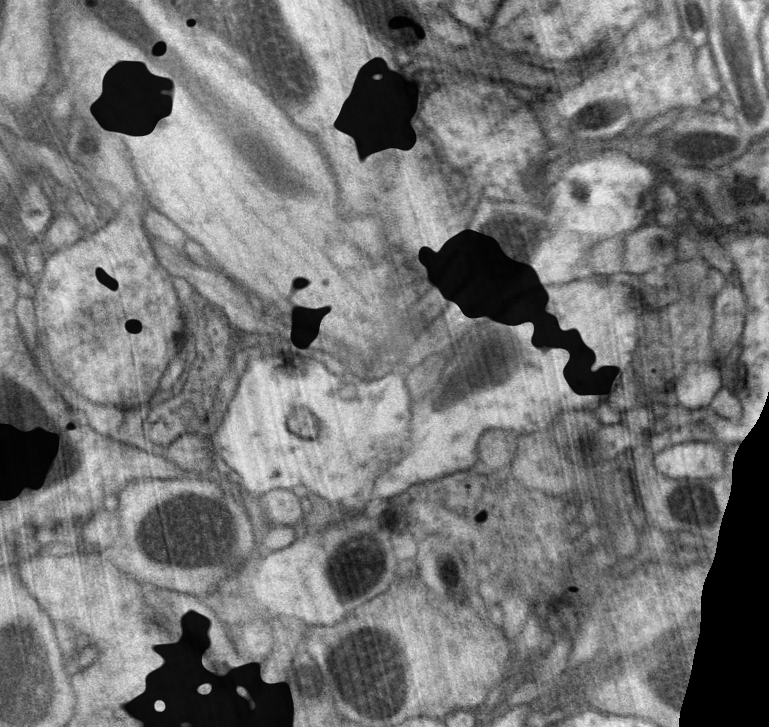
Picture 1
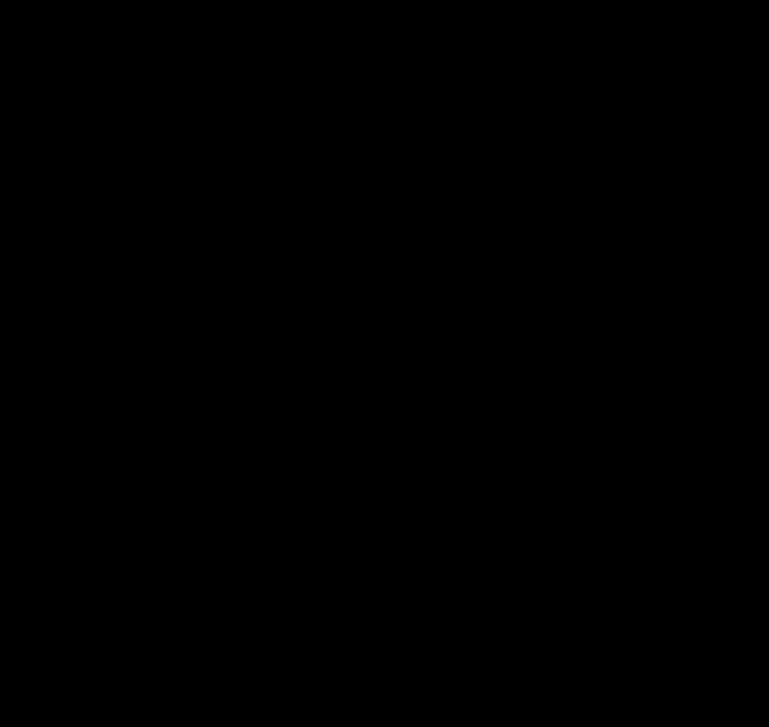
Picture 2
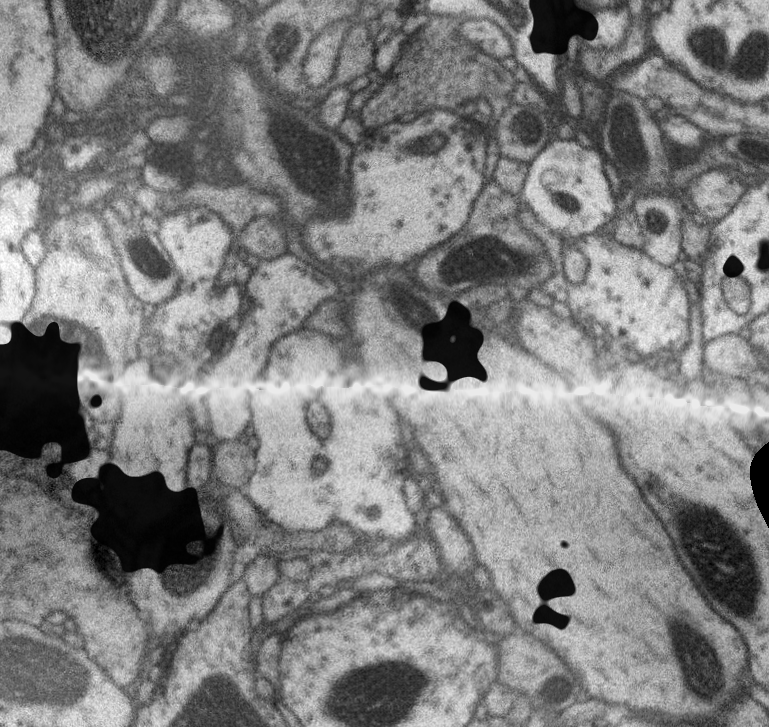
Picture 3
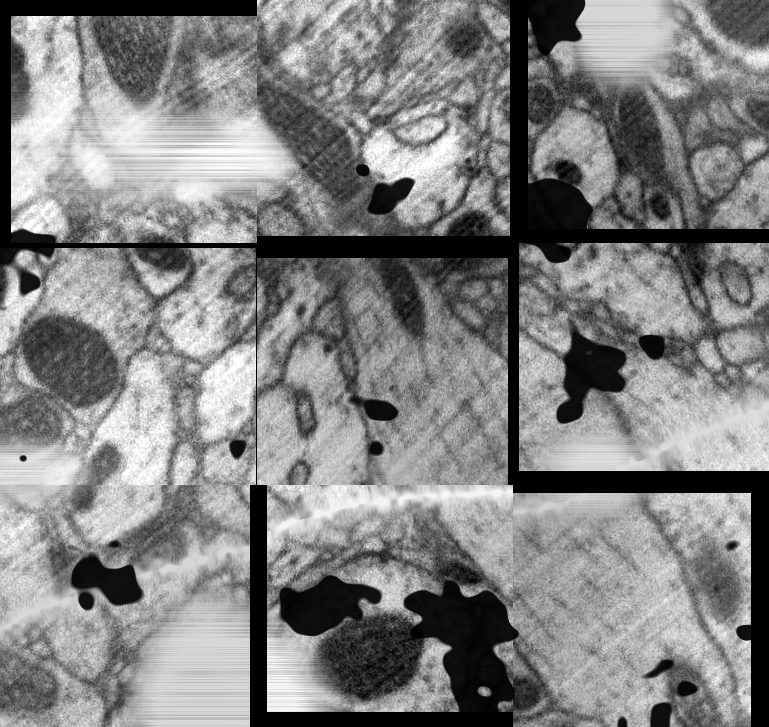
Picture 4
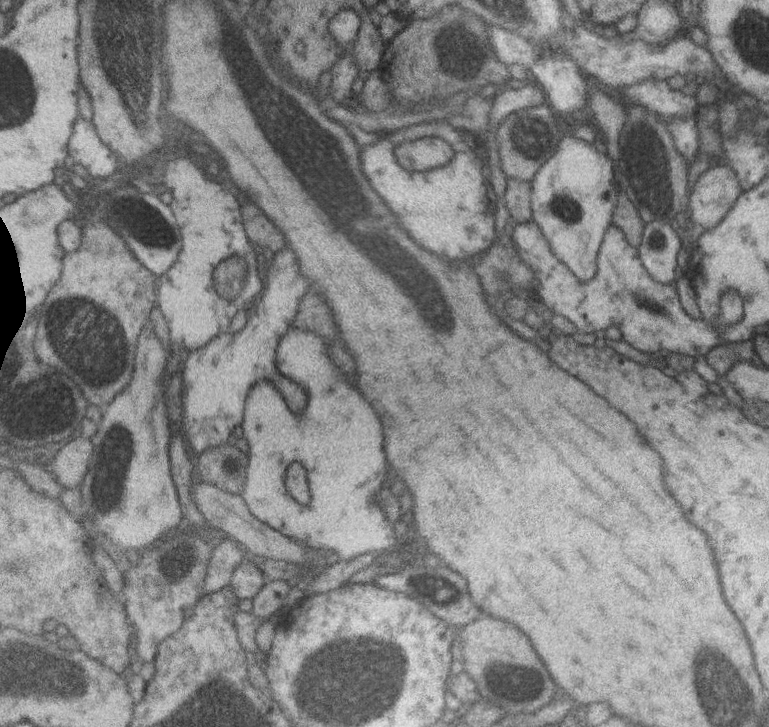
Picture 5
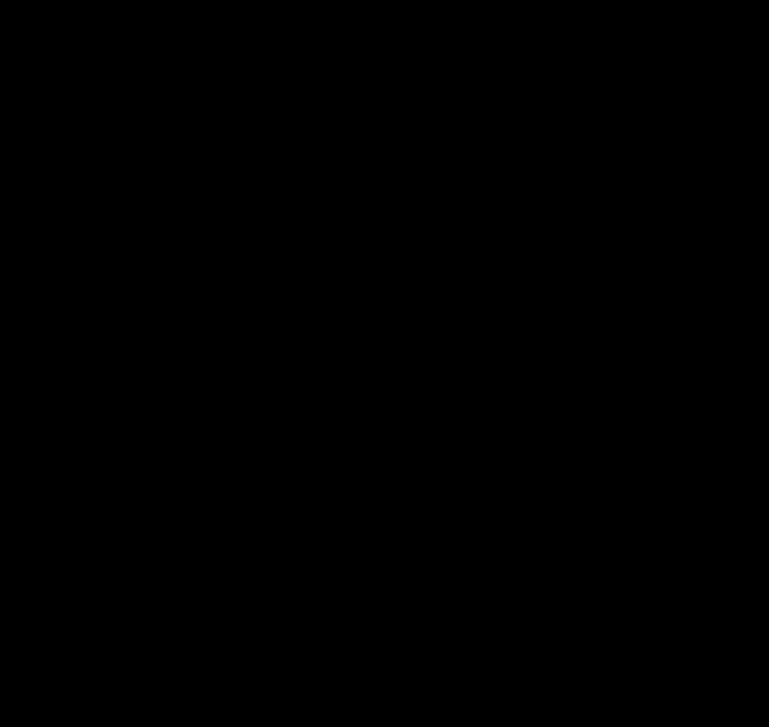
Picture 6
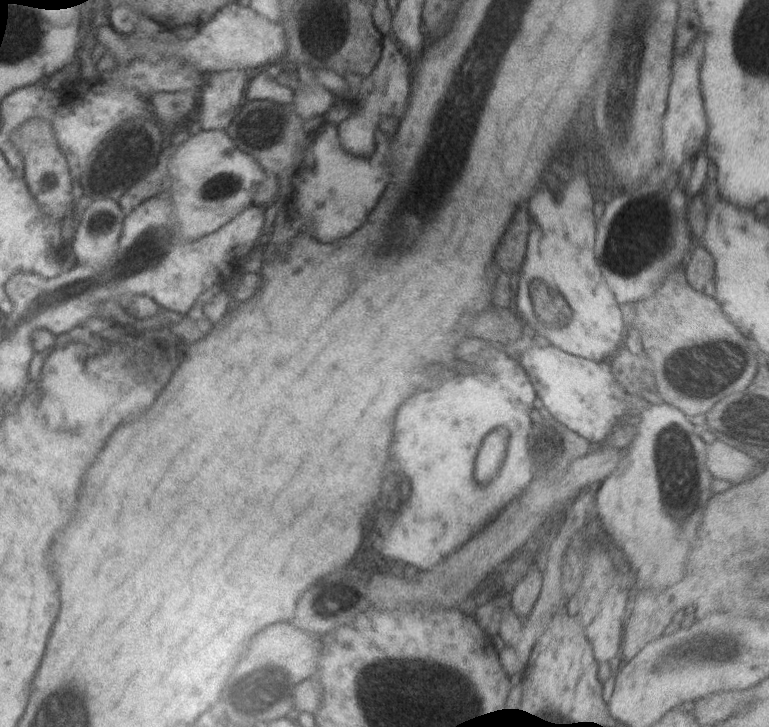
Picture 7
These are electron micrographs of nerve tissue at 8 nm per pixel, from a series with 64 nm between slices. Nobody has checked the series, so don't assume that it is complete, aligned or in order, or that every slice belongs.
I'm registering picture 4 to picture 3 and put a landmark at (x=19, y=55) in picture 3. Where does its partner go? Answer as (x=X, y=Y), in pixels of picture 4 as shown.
(x=47, y=76)

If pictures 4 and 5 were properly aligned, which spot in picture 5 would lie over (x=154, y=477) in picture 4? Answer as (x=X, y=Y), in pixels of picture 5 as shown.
(x=161, y=472)

